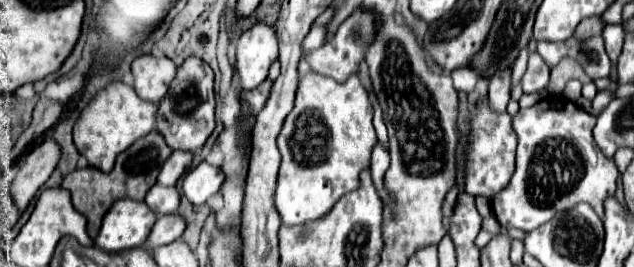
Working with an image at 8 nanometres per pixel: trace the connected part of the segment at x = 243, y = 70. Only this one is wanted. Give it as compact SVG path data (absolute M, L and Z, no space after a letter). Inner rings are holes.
M256 23L248 31L244 31L234 45L234 69L238 71L240 87L258 87L268 77L270 63L276 59L276 55L278 41L274 27Z

